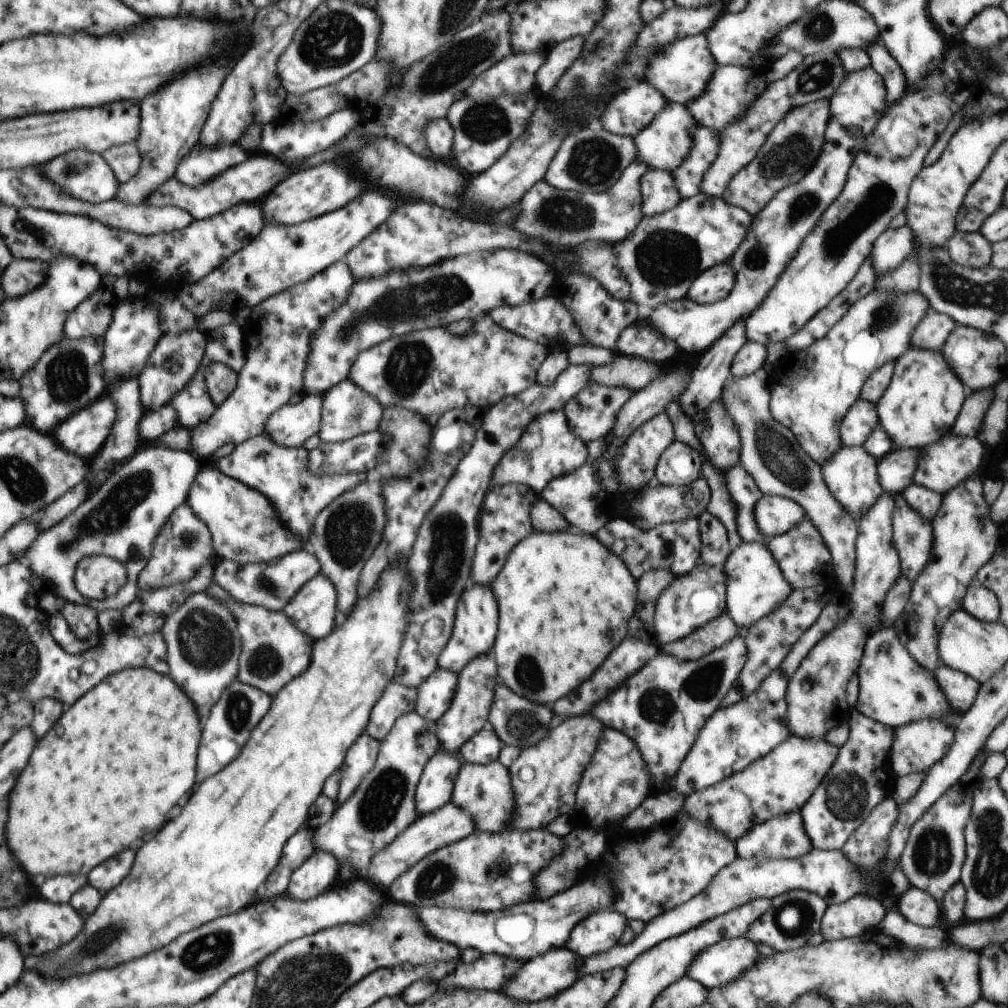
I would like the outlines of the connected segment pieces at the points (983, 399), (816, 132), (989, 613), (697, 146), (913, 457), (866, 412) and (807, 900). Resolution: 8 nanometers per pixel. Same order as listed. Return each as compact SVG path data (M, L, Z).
M996 384L968 393L966 402L962 406L962 412L958 415L958 426L954 426L952 434L978 438L983 426L984 416L994 402L995 386Z
M828 99L817 100L790 111L773 128L758 154L732 177L721 197L728 204L743 208L753 217L758 214L779 190L800 182L814 166L830 115Z
M972 582L963 598L962 608L978 620L995 623L999 621L999 600L983 583Z
M698 127L690 154L677 169L671 171L683 200L701 192L704 175L718 155L719 134L709 128Z
M894 448L877 461L879 483L893 496L914 484L913 480L923 452L920 449Z
M860 398L850 407L839 428L844 447L862 447L868 435L880 426L876 404Z
M794 889L771 899L771 905L765 914L750 925L748 939L754 944L766 944L774 948L777 953L791 951L804 946L808 936L821 930L821 918L827 909L827 902L821 897L806 892L802 889Z

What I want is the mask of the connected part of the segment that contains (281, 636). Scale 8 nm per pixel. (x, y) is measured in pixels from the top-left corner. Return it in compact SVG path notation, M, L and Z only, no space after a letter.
M215 582L209 584L205 593L227 605L237 620L237 629L241 633L238 679L274 696L294 676L306 672L312 658L312 640L310 636L298 632L298 628L284 611L271 611L256 605L242 604Z

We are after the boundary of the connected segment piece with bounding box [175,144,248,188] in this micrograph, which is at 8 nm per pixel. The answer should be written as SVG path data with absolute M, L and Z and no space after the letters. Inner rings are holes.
M216 146L216 148L194 148L190 156L182 159L182 168L177 168L175 177L182 184L192 188L198 188L214 177L226 172L228 168L244 162L248 156L242 148L238 146Z

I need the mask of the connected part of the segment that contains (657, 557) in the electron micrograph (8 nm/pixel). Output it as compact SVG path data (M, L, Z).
M616 516L596 532L596 538L600 538L600 542L604 542L608 548L612 548L614 554L620 556L620 560L636 580L646 571L654 569L668 569L675 577L679 577L701 562L701 536L697 519L662 523L650 530L644 530Z

